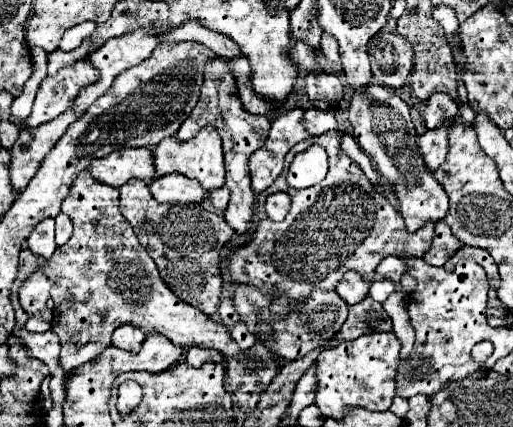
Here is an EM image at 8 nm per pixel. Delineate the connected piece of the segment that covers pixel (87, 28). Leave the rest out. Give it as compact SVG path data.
M85 21L85 23L79 25L79 27L67 29L67 33L63 35L63 39L61 39L61 43L59 43L59 49L63 49L63 51L71 51L71 49L79 47L81 41L83 41L85 37L89 37L89 35L93 33L95 27L97 27L97 25L95 25L93 21Z

